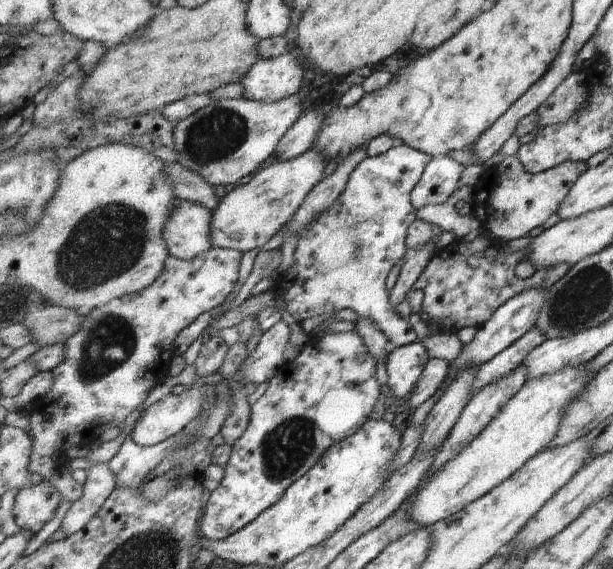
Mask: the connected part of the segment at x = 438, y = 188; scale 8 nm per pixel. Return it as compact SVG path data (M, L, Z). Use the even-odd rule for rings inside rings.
M445 155L433 157L412 191L412 204L417 209L444 204L458 190L464 167Z

